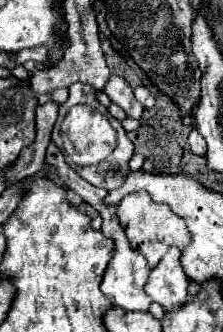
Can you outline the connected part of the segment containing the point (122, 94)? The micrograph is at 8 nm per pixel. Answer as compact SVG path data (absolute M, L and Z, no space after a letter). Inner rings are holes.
M111 75L111 79L107 81L107 87L105 87L103 91L109 95L109 99L111 99L115 105L119 105L119 107L127 113L127 117L141 119L141 115L143 115L145 109L143 109L143 105L135 99L133 87L131 87L123 77Z

